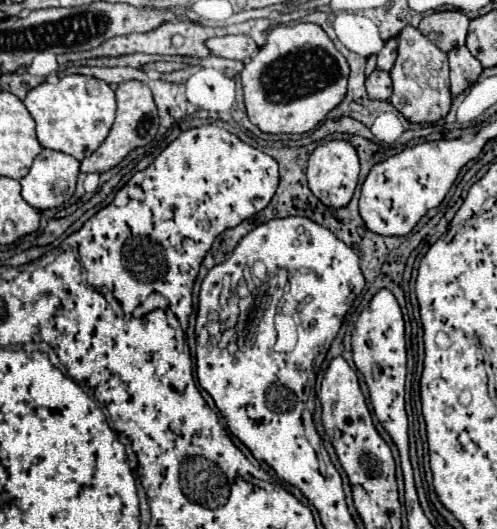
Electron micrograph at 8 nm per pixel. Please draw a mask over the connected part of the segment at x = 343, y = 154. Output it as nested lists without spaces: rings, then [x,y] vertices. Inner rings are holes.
[[[330,140],[322,142],[308,160],[308,188],[310,192],[330,208],[342,208],[350,202],[358,184],[360,163],[356,150],[346,140]]]

